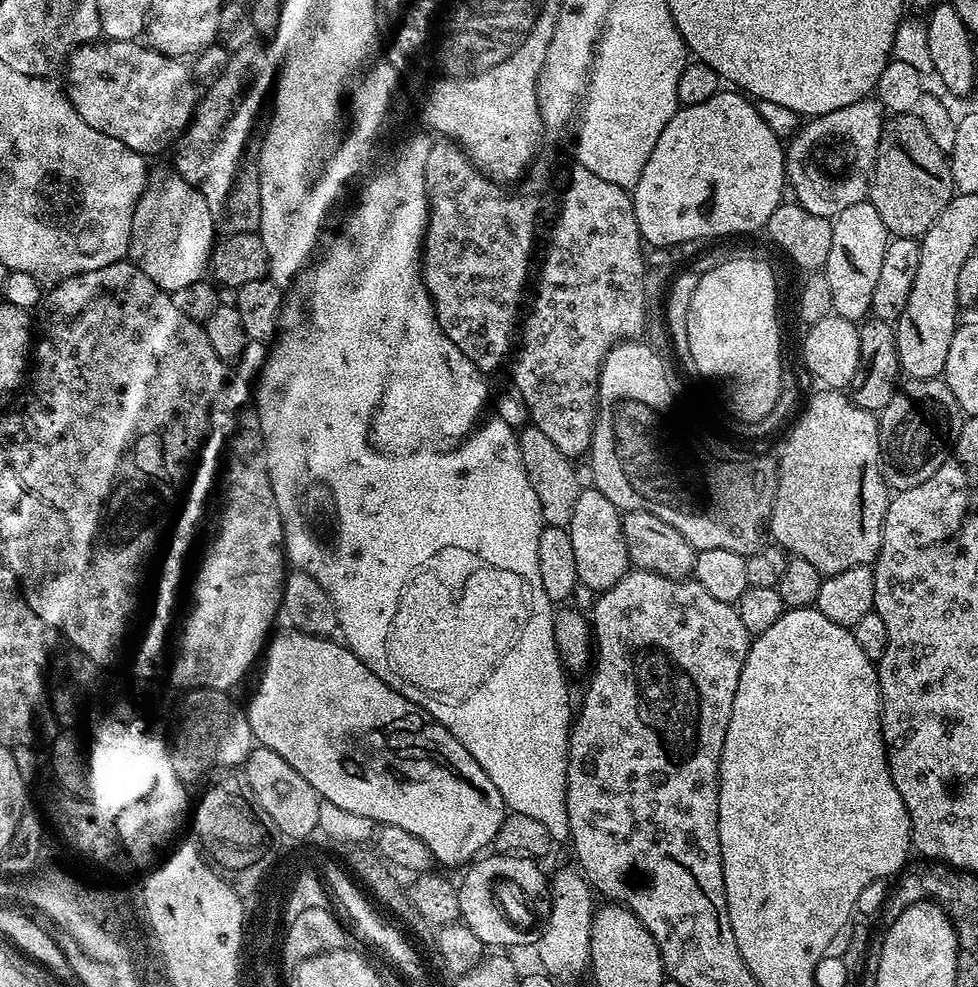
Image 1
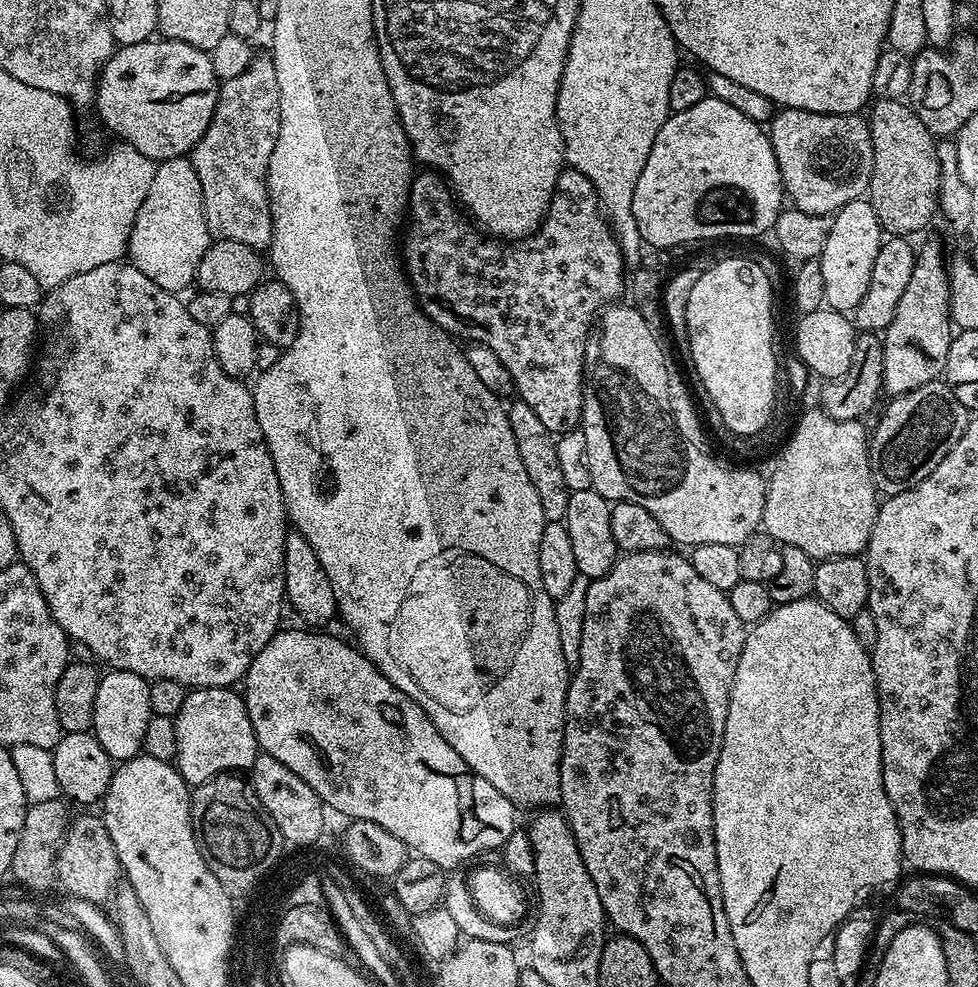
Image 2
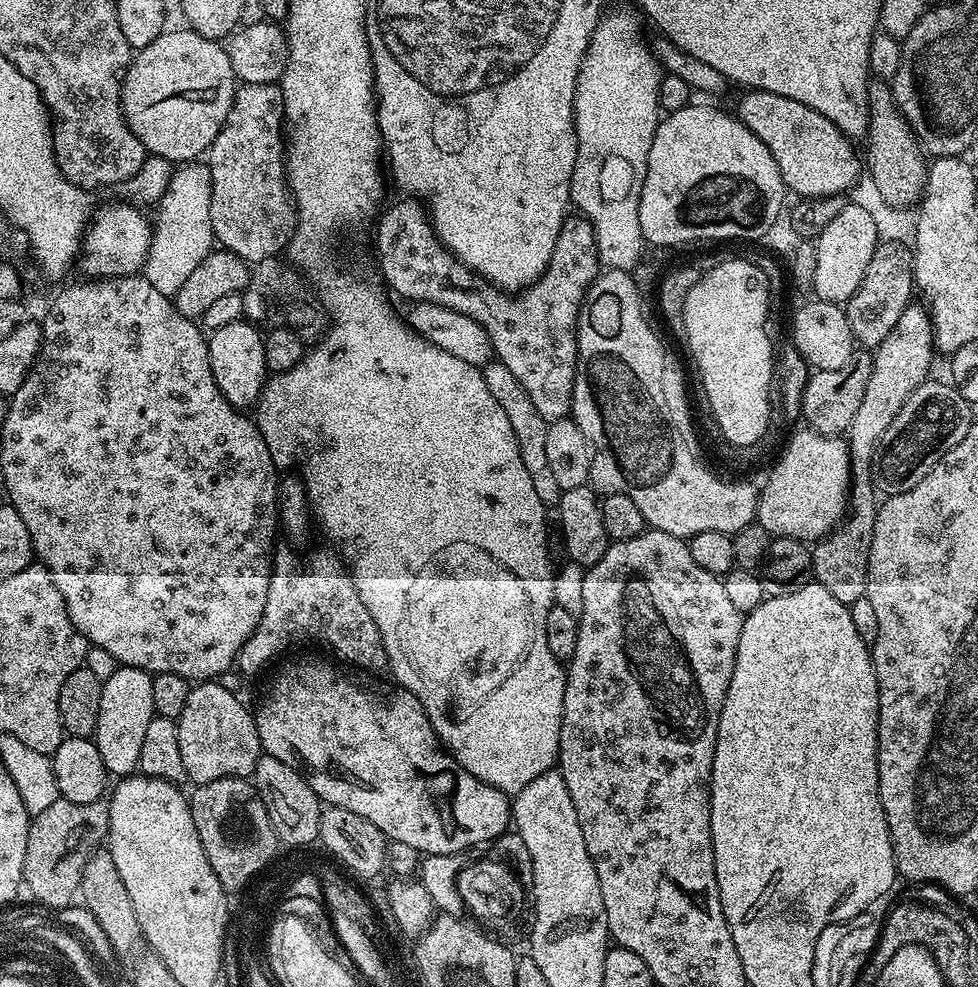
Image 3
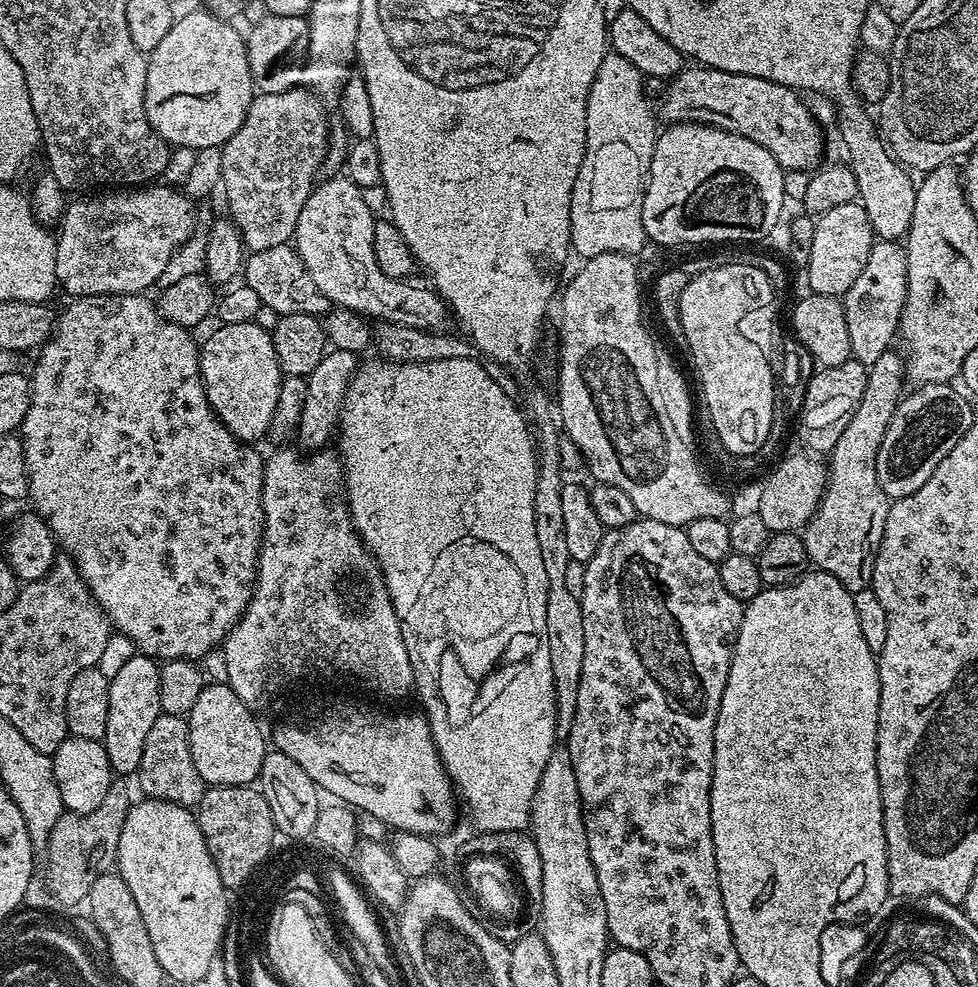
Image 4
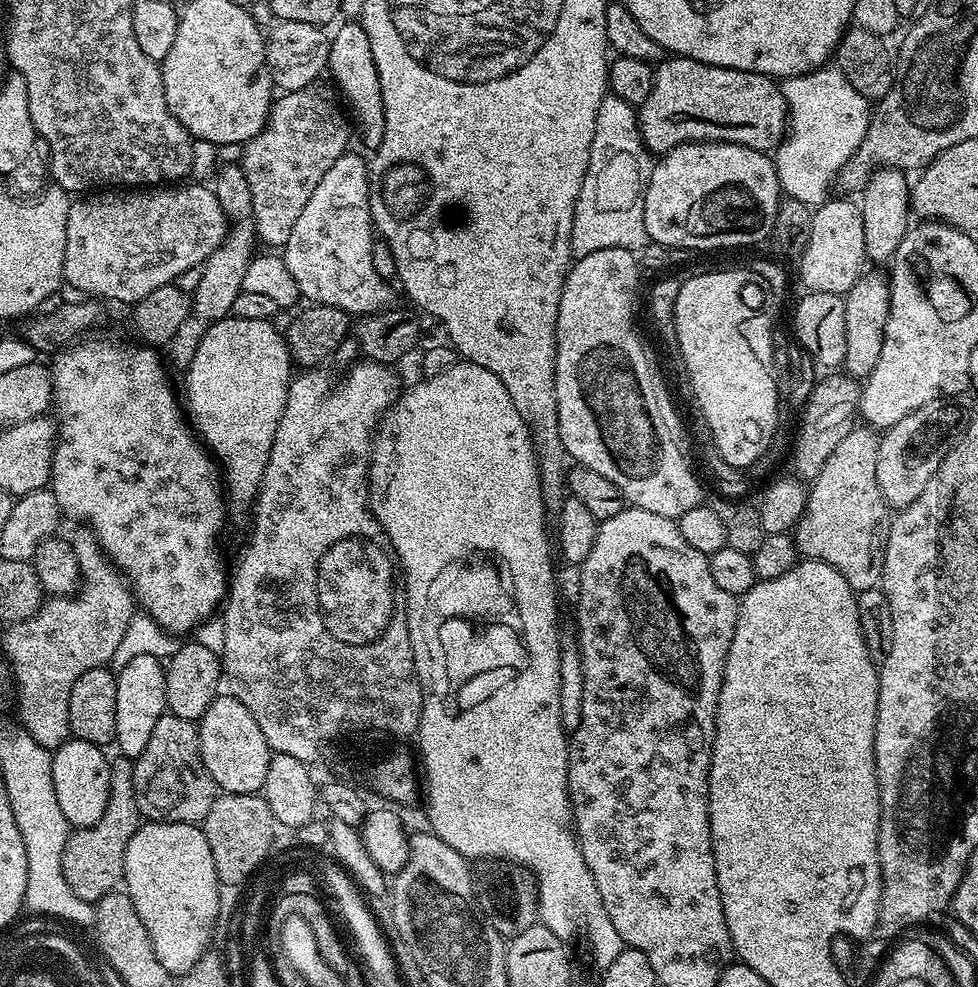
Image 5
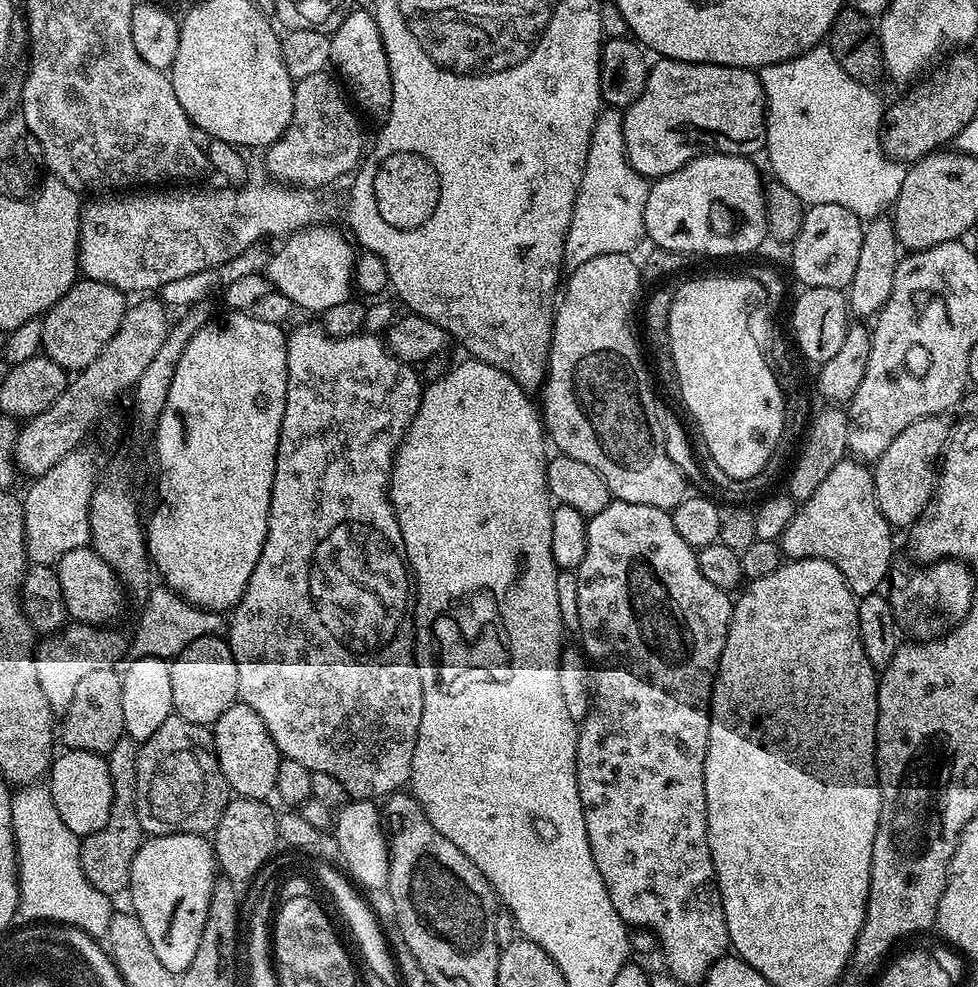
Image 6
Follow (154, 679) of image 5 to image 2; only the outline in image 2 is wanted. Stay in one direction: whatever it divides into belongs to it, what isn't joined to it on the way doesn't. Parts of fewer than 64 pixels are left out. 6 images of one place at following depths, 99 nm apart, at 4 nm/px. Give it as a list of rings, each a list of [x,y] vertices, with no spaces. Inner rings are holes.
[[[108,670],[101,675],[98,694],[94,698],[94,722],[90,731],[113,762],[133,760],[141,755],[146,726],[153,714],[149,681],[126,670]]]

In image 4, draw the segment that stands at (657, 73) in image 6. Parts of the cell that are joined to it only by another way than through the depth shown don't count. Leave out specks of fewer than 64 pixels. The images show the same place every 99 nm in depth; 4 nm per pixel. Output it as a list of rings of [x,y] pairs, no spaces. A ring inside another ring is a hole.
[[[688,66],[675,79],[667,81],[662,103],[665,121],[709,124],[712,128],[750,138],[750,142],[766,146],[781,168],[788,172],[807,173],[821,167],[825,129],[816,119],[813,109],[804,105],[804,99],[796,89],[778,82],[766,82],[766,78],[730,74],[717,68]]]

